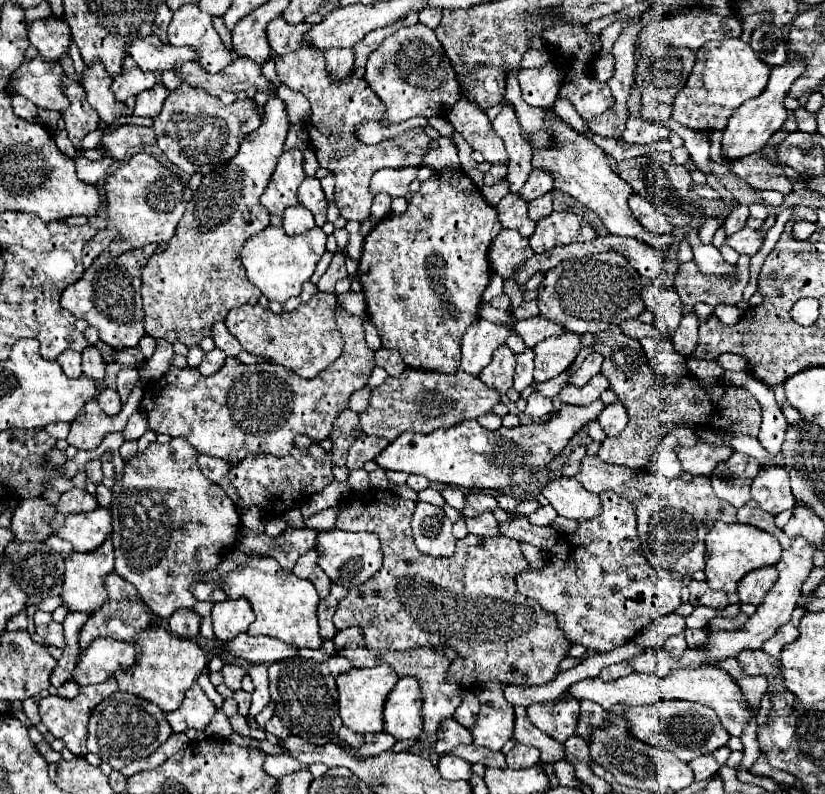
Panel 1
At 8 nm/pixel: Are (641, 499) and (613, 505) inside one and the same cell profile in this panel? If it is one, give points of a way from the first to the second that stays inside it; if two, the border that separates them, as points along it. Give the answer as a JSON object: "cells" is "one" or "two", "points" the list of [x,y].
{"cells":"two","points":[[600,495],[608,491],[614,492],[633,505],[636,512],[636,527],[641,550],[647,562],[657,570],[672,570],[674,572]]}

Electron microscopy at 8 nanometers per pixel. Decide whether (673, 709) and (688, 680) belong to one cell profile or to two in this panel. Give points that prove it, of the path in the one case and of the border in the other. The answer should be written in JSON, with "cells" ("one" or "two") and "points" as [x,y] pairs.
{"cells":"two","points":[[628,707],[654,704],[662,699],[698,702],[699,704],[709,706],[709,708],[712,708],[717,713],[721,724],[732,737]]}

